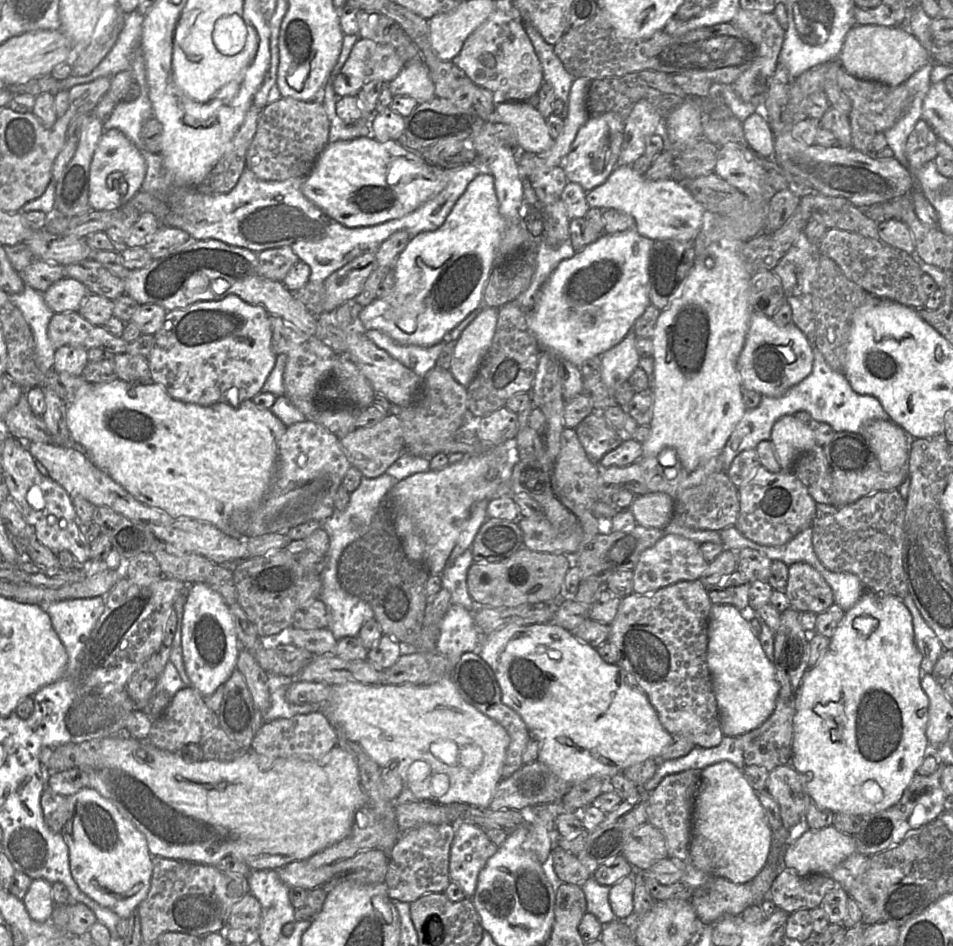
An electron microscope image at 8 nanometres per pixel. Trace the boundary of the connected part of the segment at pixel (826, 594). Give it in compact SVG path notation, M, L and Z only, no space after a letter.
M796 562L788 566L784 590L790 607L798 611L820 614L834 604L832 590L820 573L809 564Z

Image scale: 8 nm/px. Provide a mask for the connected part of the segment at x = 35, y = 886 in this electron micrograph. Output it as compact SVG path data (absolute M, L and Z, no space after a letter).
M45 879L33 880L23 902L32 920L45 922L52 916L55 906L52 884Z

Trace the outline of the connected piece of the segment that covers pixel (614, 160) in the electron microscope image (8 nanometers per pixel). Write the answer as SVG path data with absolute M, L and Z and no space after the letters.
M615 113L591 115L579 129L565 157L562 168L569 182L579 184L585 192L603 184L613 170L618 166L623 138L625 121Z

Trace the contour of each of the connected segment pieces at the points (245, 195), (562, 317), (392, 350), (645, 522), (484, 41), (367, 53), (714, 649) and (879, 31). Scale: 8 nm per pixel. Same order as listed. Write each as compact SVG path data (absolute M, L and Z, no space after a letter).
M477 159L476 162L469 162L457 168L446 170L448 170L448 183L440 193L401 218L391 219L372 226L348 228L330 218L305 197L302 192L303 178L264 181L257 178L247 167L232 191L223 195L204 194L202 202L196 202L181 214L176 214L169 209L169 212L164 217L164 223L185 231L191 239L215 239L228 245L246 248L255 253L266 249L289 246L297 255L299 261L306 263L310 267L309 281L324 282L332 273L359 255L369 251L376 251L390 235L398 230L405 230L415 236L421 232L434 231L439 228L448 217L457 200L465 192L469 183L481 173L481 165Z
M635 227L618 234L604 233L572 258L559 263L539 290L535 304L527 311L528 326L537 338L542 351L554 354L581 367L589 358L602 356L633 330L634 323L649 300L649 255L652 239L638 233Z
M375 329L366 330L366 336L376 346L388 352L391 357L421 378L424 378L435 367L445 346L444 340L432 346L403 345Z
M662 492L637 496L629 510L638 525L645 528L664 529L673 519L674 500Z
M495 1L496 8L468 37L454 64L477 86L489 90L496 104L527 101L544 82L543 70L513 1Z
M359 38L333 80L334 91L339 98L356 96L371 81L389 83L406 64L392 45Z
M712 605L706 663L723 734L740 737L761 726L775 708L780 686L774 663L767 658L759 638L752 632L747 613L732 605Z
M856 24L846 35L838 62L856 78L897 86L934 60L919 40L903 27Z

